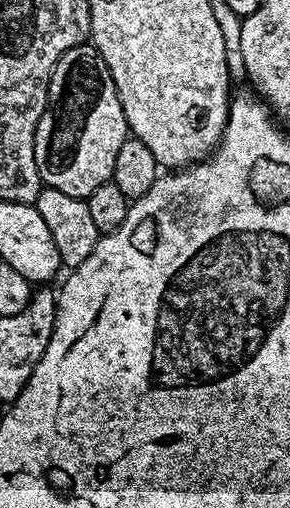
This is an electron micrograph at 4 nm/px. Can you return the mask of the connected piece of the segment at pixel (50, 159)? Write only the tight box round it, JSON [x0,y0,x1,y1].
[35,44,128,199]

